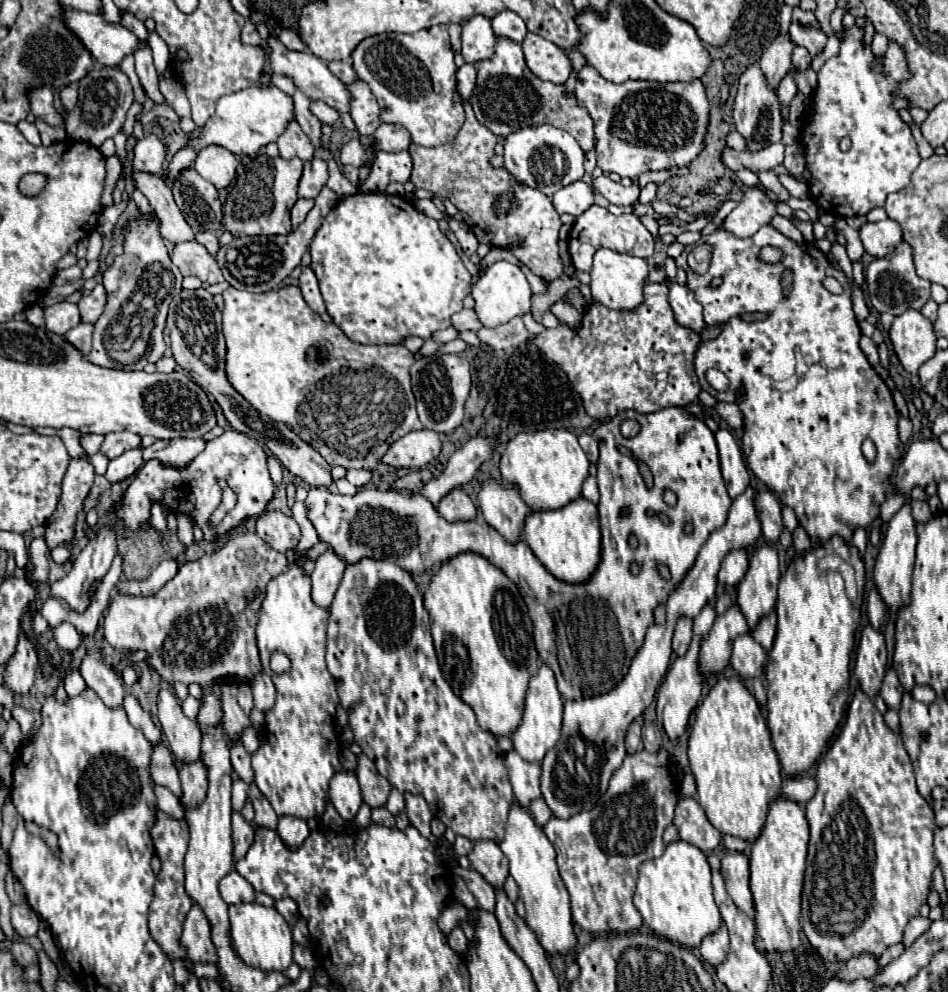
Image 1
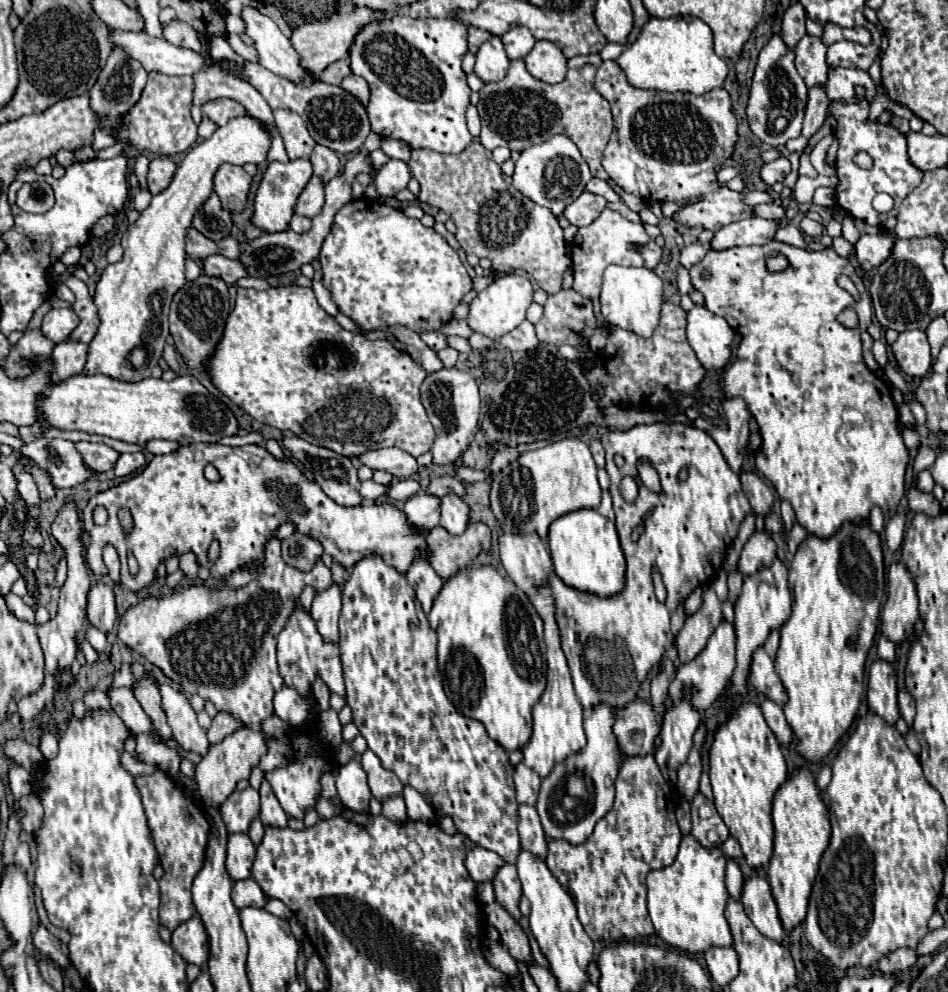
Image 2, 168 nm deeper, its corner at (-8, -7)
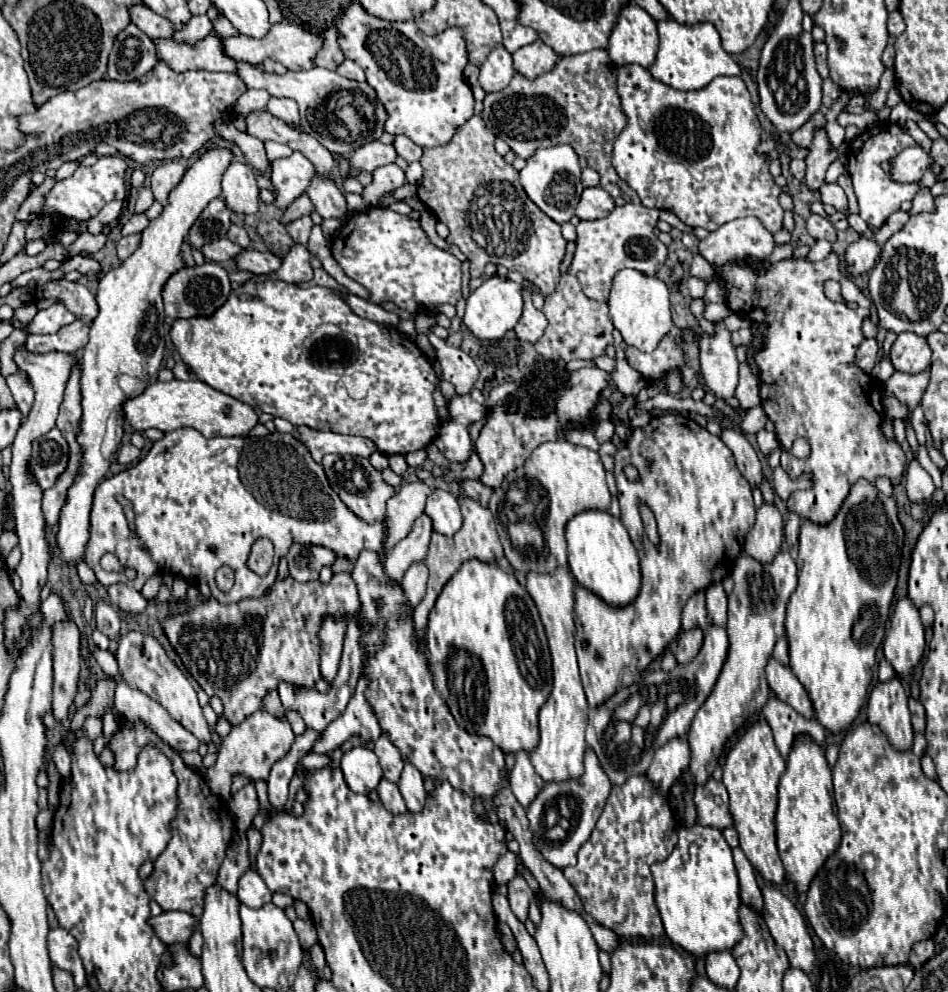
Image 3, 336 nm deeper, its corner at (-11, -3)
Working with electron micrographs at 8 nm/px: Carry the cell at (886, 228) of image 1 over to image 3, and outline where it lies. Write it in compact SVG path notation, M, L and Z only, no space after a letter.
M863 236L857 242L849 244L849 248L845 250L845 264L847 264L849 276L861 276L861 274L869 272L875 266L879 252L881 252L881 248L877 246L877 242L873 238Z

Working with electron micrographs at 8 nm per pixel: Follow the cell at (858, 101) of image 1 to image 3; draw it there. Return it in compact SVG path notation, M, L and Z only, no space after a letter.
M877 124L877 128L863 132L857 140L853 140L849 144L851 154L847 156L847 172L851 174L853 180L853 188L855 188L855 196L859 202L859 216L869 222L869 226L873 228L881 228L885 224L885 220L899 210L901 202L905 200L913 200L913 196L919 192L917 184L899 184L893 182L881 168L881 162L897 156L901 150L905 150L907 146L917 144L907 130L903 130L897 124Z

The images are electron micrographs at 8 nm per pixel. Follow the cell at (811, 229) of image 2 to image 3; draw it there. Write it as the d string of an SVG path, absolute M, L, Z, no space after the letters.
M811 214L807 218L807 230L815 240L827 240L831 244L837 240L837 230L833 228L833 224L827 218L821 218L817 214Z

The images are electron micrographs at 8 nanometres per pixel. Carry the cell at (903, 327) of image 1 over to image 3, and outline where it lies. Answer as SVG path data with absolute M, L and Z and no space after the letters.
M903 332L897 336L891 348L891 364L897 372L919 374L931 364L931 348L927 340L913 332Z

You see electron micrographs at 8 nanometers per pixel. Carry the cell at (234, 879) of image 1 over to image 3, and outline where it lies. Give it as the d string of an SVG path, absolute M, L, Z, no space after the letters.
M249 870L239 880L237 898L241 904L247 904L249 908L261 908L263 904L271 902L271 890L265 886L265 882L255 870Z

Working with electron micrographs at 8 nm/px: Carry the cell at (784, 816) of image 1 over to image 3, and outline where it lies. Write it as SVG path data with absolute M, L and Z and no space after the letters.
M797 736L791 754L787 758L787 770L779 782L779 808L775 816L777 824L777 848L791 882L803 892L821 868L821 864L837 850L841 842L841 828L833 804L833 780L831 768L825 758L825 748L809 740L809 736Z

